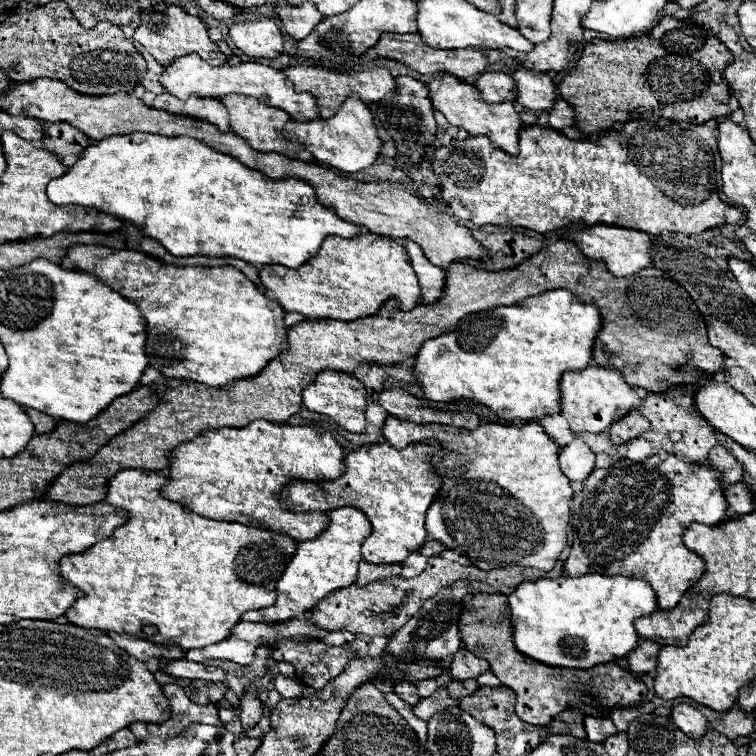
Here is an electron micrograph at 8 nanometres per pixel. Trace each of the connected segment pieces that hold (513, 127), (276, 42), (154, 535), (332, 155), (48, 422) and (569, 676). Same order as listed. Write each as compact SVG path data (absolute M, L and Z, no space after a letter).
M437 74L437 78L429 84L429 96L437 110L441 110L449 124L465 128L471 136L485 136L493 146L501 148L509 156L519 154L519 130L521 130L521 114L515 110L513 102L487 104L475 98L475 88L467 80L459 80L449 74Z
M273 20L237 22L229 28L235 46L253 58L279 58L283 54L283 36Z
M123 470L109 480L105 500L127 512L129 518L107 540L81 554L67 554L61 558L61 576L83 592L65 616L75 626L113 630L119 634L125 632L133 636L143 636L143 626L157 626L157 634L151 636L153 644L167 648L179 646L183 652L189 652L225 640L243 612L267 608L275 602L275 584L291 560L297 542L289 536L273 534L255 526L199 516L189 508L183 508L183 504L163 498L159 494L163 480L165 474L147 470Z
M355 94L349 96L345 100L345 104L337 110L337 114L329 120L311 120L311 122L289 120L283 126L283 136L287 136L287 140L295 140L295 142L303 144L315 156L315 160L319 164L337 168L347 174L369 168L377 160L381 146L383 146L383 140L379 138L379 132L377 132L369 106L363 104L359 100L359 96L355 96Z
M25 410L25 412L31 418L31 422L35 424L35 434L47 434L55 428L55 418L51 418L47 414L41 414L37 410Z
M473 594L463 602L465 610L459 618L461 640L467 650L489 662L491 672L501 680L503 686L513 688L517 694L517 714L523 722L535 726L547 726L561 710L571 706L575 700L591 702L595 706L607 708L615 704L635 704L641 702L647 694L643 682L635 680L631 672L625 672L619 664L597 664L589 670L573 670L573 668L553 668L539 664L513 646L513 632L509 624L507 612L507 596L505 594Z

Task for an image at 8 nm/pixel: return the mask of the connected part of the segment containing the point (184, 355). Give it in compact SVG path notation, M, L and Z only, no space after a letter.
M73 246L67 250L77 270L93 274L97 280L137 304L147 322L149 366L165 376L195 380L207 386L225 386L233 378L259 374L265 364L287 350L283 308L267 298L243 272L231 266L173 266L137 250L115 250L107 246Z

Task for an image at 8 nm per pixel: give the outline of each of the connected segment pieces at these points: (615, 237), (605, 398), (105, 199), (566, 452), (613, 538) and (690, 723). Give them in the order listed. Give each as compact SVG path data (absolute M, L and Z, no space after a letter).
M597 224L597 226L591 226L591 228L583 228L583 232L581 232L581 230L569 226L567 238L575 240L585 256L589 256L593 260L603 260L607 264L607 270L615 276L631 276L631 274L639 272L641 268L647 268L647 266L653 264L655 244L651 242L649 234L639 232L639 230Z
M587 366L585 370L565 372L561 376L559 386L561 386L561 414L567 418L575 434L607 432L615 420L623 418L629 410L633 410L643 402L635 392L635 388L631 388L623 380L623 376L611 368Z
M135 132L135 134L127 134L127 136L109 136L103 138L97 144L87 146L81 154L79 160L67 170L67 174L63 174L61 178L55 178L49 182L47 186L47 196L53 204L77 204L77 206L89 206L95 210L101 210L105 214L113 214L119 220L127 220L133 226L137 226L143 234L151 236L153 240L157 240L159 244L163 244L163 248L167 252L171 252L173 256L211 256L211 258L221 258L221 256L231 256L231 258L239 258L245 260L249 264L255 264L255 268L263 268L265 264L281 264L287 268L299 268L301 264L305 264L311 256L315 256L321 248L321 242L325 236L343 236L343 238L353 238L359 234L359 226L357 224L349 224L345 220L341 220L335 212L323 208L317 198L315 198L315 190L301 180L295 178L287 178L287 180L271 180L265 174L261 174L259 170L251 170L245 164L241 164L237 158L227 156L227 154L219 154L217 150L213 150L211 146L195 140L195 138L167 138L161 134L143 134L143 132Z
M573 438L559 450L559 466L573 482L583 482L595 468L595 454L581 438Z
M657 454L645 458L643 462L633 462L629 458L615 462L611 468L595 468L593 474L585 480L583 488L573 494L571 500L571 528L573 528L573 546L571 554L563 564L565 576L583 576L589 572L609 574L609 576L629 576L645 580L655 596L661 610L671 610L681 600L683 592L691 588L703 574L703 560L687 550L681 542L685 528L691 522L701 524L719 524L725 518L727 502L723 498L721 480L715 470L705 466L689 464L677 456L667 456L661 460Z
M679 704L671 710L671 720L675 726L691 738L701 738L707 732L705 716L689 704Z

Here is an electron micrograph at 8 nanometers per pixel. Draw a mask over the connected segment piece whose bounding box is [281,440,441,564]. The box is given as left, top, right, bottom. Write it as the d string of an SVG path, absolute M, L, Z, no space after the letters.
M435 440L425 442L413 442L401 450L395 450L387 442L383 444L365 444L357 450L351 450L345 456L345 472L335 478L335 480L325 480L325 482L305 482L305 480L293 480L287 486L287 498L281 500L281 506L291 512L307 512L307 510L319 510L319 512L329 512L339 506L355 506L359 508L371 522L371 534L363 542L361 552L367 562L373 564L395 564L403 562L407 554L419 550L425 540L425 512L429 504L433 502L437 490L441 488L441 478L433 472L431 458L441 449L441 444Z

